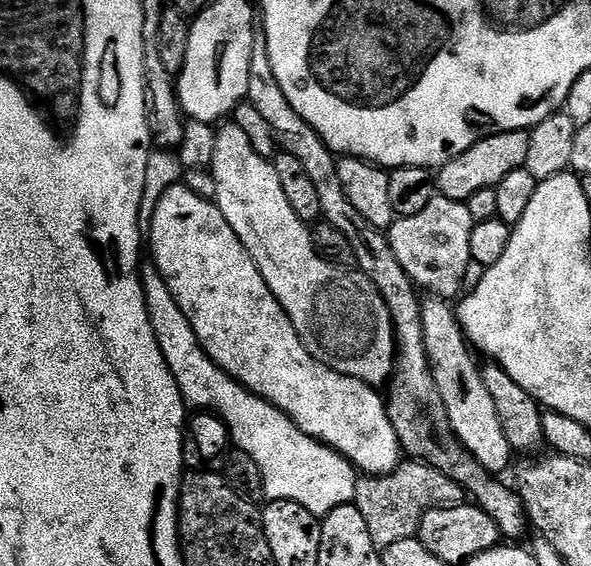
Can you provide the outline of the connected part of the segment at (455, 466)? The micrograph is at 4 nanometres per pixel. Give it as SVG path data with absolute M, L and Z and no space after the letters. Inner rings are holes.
M255 31L252 38L252 66L248 66L248 94L246 100L260 115L264 122L272 126L272 134L276 138L279 149L292 158L296 158L304 166L312 186L316 186L316 194L320 197L321 219L325 223L336 226L344 238L348 238L348 246L352 246L352 260L356 262L357 271L364 273L380 290L380 298L384 298L384 306L388 306L388 314L392 314L394 323L394 343L396 345L396 363L394 374L389 381L390 396L386 400L386 413L398 435L401 451L407 457L418 462L425 462L431 469L443 472L451 481L463 484L470 491L469 499L484 509L496 523L501 535L514 536L524 524L524 509L518 493L513 487L505 488L491 473L474 461L474 456L466 451L458 442L458 437L451 434L450 423L446 421L446 411L442 405L440 394L436 390L436 382L430 373L428 354L424 346L424 324L422 322L422 303L419 289L404 274L404 266L396 262L396 254L392 254L387 233L381 228L372 226L359 214L352 202L344 194L344 186L340 186L338 173L339 157L329 146L292 110L292 102L288 102L284 90L280 90L280 82L276 82L276 74L272 70L272 62L268 54L265 31ZM434 430L446 436L437 442Z

